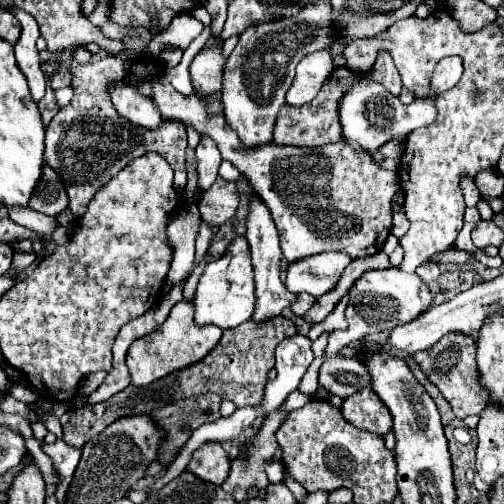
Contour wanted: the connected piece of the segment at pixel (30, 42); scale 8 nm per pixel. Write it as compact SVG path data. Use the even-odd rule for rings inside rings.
M14 11L14 15L22 23L22 35L20 35L18 43L14 45L16 61L18 61L18 65L22 67L22 73L28 79L28 85L30 85L30 89L34 93L32 97L36 101L40 101L44 97L44 89L46 89L44 73L40 69L40 59L38 59L38 49L36 49L36 41L40 37L40 31L38 31L38 25L32 19L32 15L28 15L24 11L22 13Z

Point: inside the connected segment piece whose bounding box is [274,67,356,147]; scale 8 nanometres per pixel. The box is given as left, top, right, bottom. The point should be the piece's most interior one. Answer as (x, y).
(312, 125)

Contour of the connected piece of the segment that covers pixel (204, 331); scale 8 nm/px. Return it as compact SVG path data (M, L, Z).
M178 301L168 319L152 333L148 333L146 337L136 339L126 355L126 367L130 371L130 379L134 387L146 387L148 383L162 379L166 375L170 375L176 369L184 369L196 361L200 361L202 357L206 357L214 345L220 341L222 337L222 329L218 329L216 325L204 325L198 327L194 325L194 301Z

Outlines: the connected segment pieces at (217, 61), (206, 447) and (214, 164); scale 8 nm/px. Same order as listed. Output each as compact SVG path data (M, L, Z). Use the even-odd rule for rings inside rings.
M216 47L202 49L192 65L190 65L190 75L192 75L192 85L198 89L198 97L212 95L222 89L222 51Z
M204 443L200 449L194 451L192 461L188 463L186 469L204 481L222 485L228 479L230 467L232 467L232 459L222 449L220 443Z
M202 137L198 147L196 147L196 159L198 159L198 193L206 193L206 189L210 189L210 185L214 185L216 177L218 177L218 167L220 167L220 151L214 145L214 141L210 137Z

